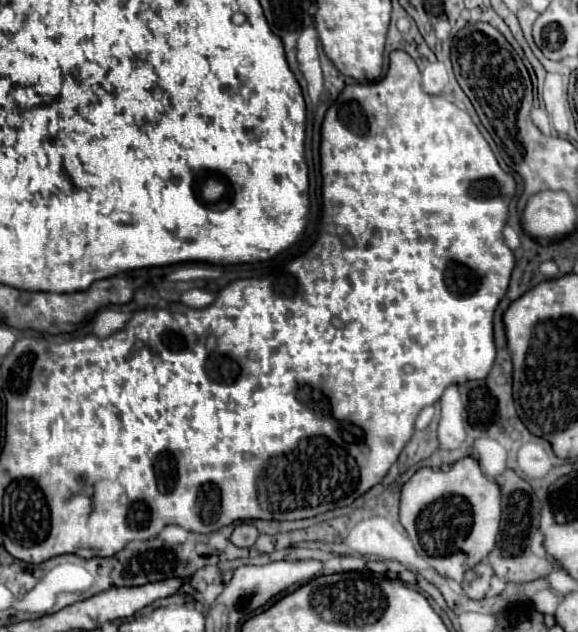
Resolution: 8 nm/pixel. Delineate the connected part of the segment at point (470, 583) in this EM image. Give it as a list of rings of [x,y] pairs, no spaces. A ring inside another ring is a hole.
[[[480,562],[476,564],[472,570],[466,572],[464,580],[462,580],[462,588],[464,588],[464,594],[468,598],[474,598],[474,600],[480,600],[486,596],[488,588],[490,588],[490,578],[494,576],[494,570],[490,568],[488,562]]]

